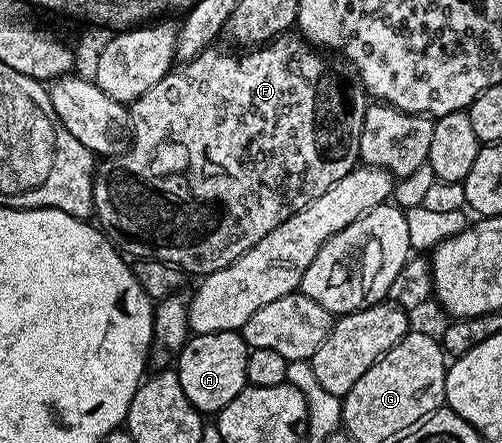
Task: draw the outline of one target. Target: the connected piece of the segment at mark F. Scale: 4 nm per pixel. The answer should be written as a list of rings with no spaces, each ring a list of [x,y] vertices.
[[[299,33],[279,34],[259,48],[236,52],[240,54],[227,54],[224,50],[216,49],[203,50],[198,56],[194,56],[194,60],[170,69],[166,77],[154,84],[154,88],[150,88],[141,98],[131,103],[130,141],[124,153],[117,154],[114,158],[103,159],[92,176],[92,208],[99,229],[103,230],[117,247],[122,248],[125,255],[133,254],[133,259],[136,260],[162,260],[183,270],[188,276],[213,274],[226,268],[229,262],[238,260],[238,256],[254,248],[254,244],[262,240],[263,236],[278,228],[282,220],[290,220],[294,212],[302,212],[306,204],[318,200],[322,192],[330,192],[330,188],[334,188],[334,184],[338,184],[342,176],[356,169],[360,157],[358,136],[362,136],[364,110],[370,105],[370,99],[364,93],[364,86],[360,82],[360,74],[356,67],[340,56],[323,58],[320,55],[323,53],[305,42]]]

